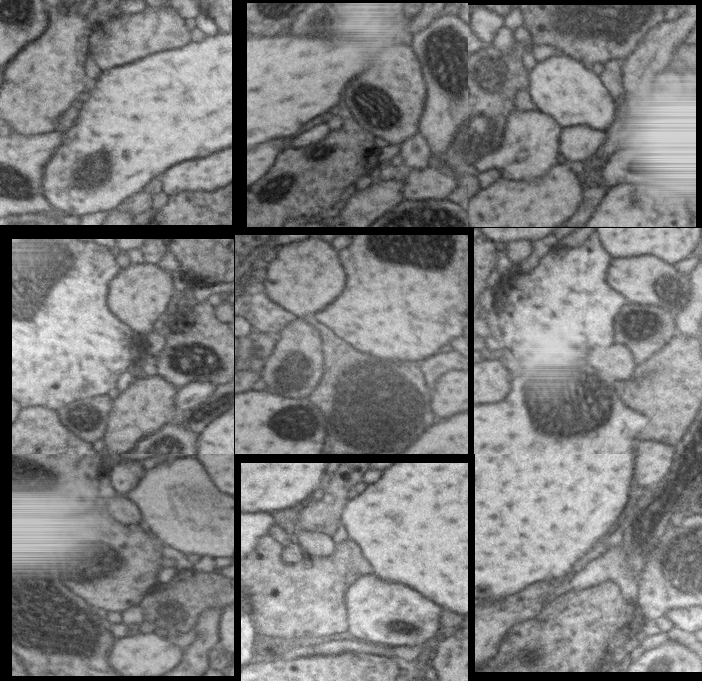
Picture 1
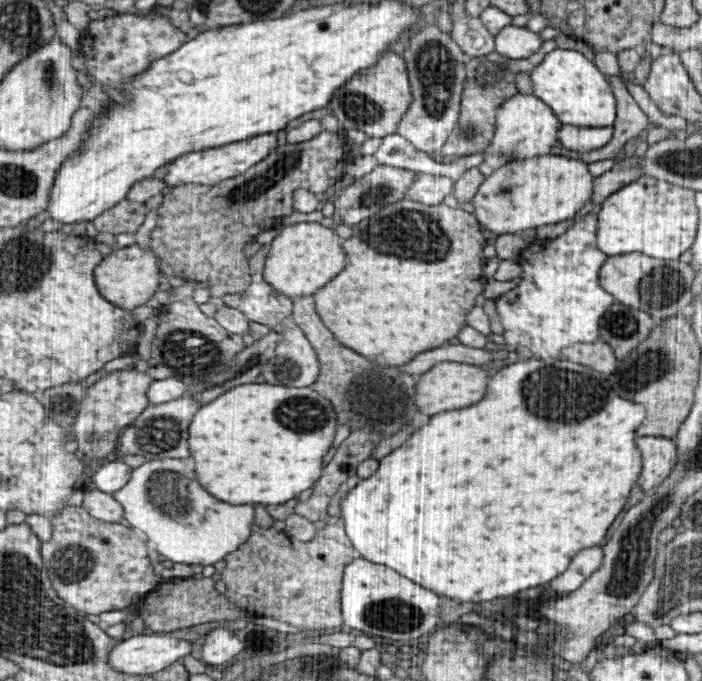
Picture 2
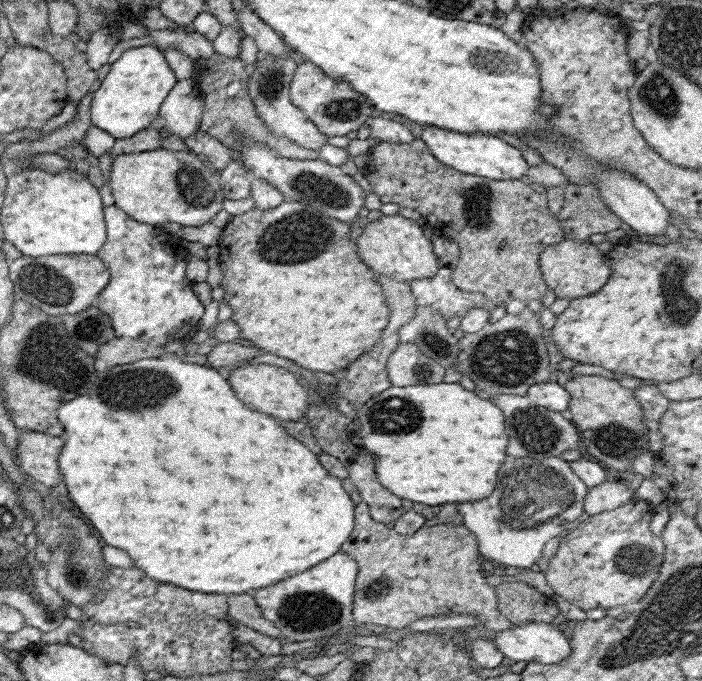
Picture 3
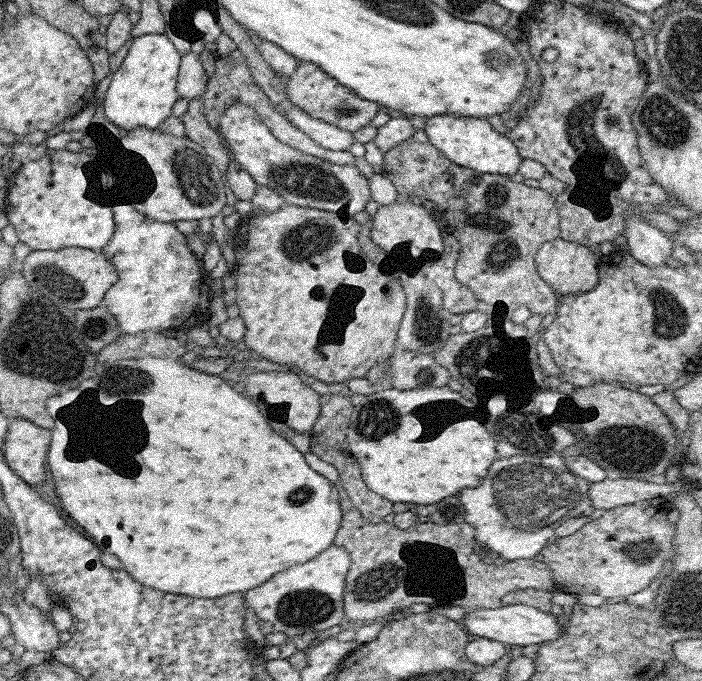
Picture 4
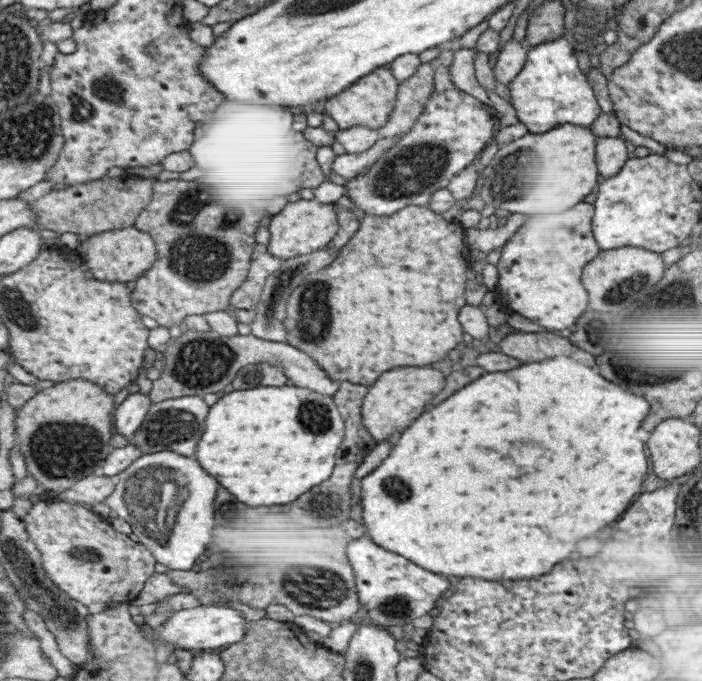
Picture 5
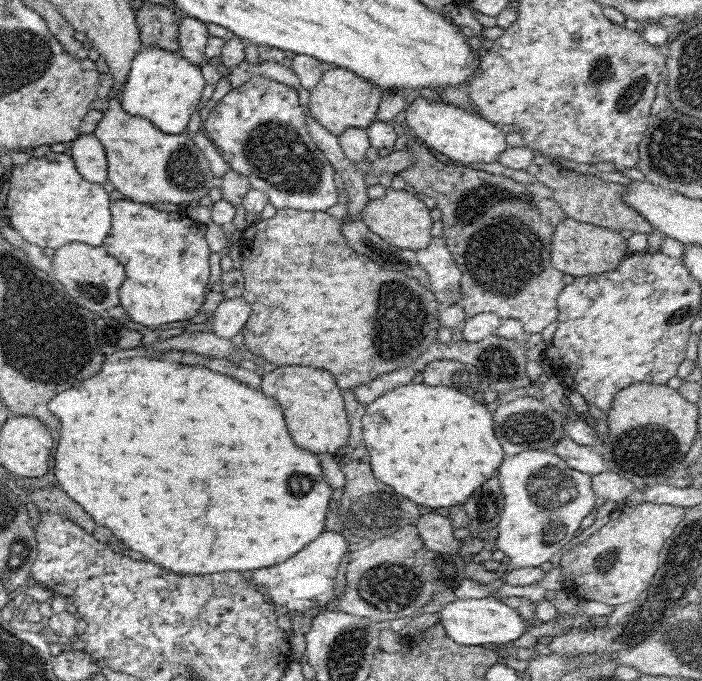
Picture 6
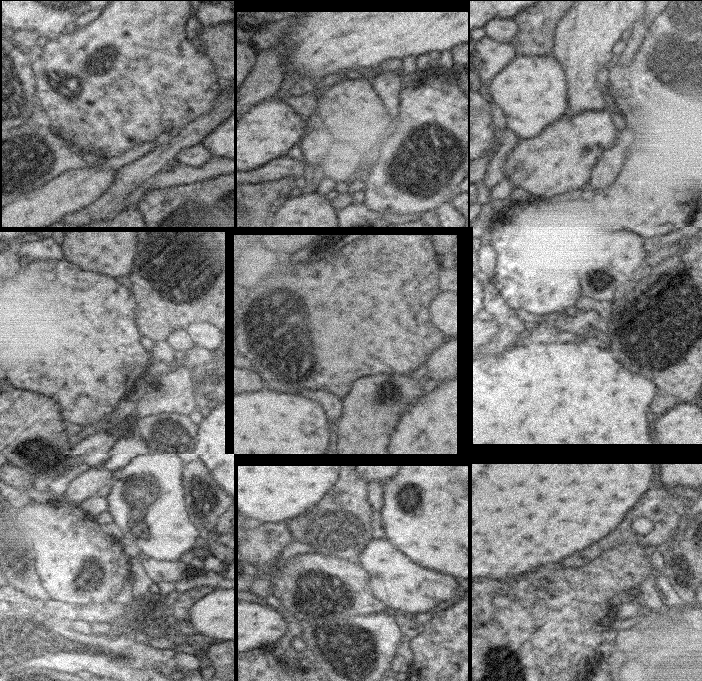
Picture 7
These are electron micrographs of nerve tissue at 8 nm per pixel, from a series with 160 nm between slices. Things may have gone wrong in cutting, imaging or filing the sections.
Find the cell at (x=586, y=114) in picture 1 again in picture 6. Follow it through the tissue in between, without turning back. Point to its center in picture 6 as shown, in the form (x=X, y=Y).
(x=165, y=89)

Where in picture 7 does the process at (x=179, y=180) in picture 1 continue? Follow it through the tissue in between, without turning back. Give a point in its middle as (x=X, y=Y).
(x=264, y=132)

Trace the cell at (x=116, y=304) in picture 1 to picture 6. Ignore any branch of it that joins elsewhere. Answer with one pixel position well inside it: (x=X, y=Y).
(x=570, y=240)

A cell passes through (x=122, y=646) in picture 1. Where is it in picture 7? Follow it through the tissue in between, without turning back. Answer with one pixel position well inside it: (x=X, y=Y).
(x=227, y=614)

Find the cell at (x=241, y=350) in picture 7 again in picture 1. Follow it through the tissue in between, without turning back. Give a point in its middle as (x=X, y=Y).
(x=407, y=296)

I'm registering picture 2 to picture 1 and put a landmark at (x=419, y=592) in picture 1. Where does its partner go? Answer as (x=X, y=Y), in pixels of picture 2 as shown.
(x=412, y=584)

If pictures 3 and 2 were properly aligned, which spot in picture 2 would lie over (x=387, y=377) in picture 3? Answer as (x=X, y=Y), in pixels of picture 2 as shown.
(x=314, y=377)

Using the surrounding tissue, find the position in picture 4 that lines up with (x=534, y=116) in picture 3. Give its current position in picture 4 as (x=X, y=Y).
(x=537, y=119)

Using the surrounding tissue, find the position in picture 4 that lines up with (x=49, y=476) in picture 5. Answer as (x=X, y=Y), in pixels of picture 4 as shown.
(x=659, y=476)

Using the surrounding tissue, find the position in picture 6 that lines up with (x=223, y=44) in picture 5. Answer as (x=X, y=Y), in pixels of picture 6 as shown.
(x=478, y=44)

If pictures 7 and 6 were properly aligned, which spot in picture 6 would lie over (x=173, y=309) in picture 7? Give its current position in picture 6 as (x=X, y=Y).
(x=519, y=304)

